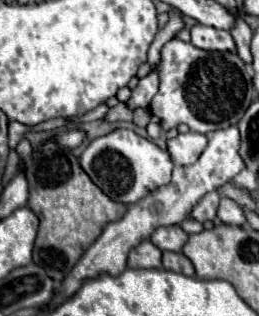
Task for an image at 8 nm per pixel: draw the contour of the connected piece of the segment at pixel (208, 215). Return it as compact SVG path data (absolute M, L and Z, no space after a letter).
M211 191L207 193L197 205L195 209L191 211L191 217L197 219L197 221L215 221L217 219L217 207L219 207L219 193L217 191Z

